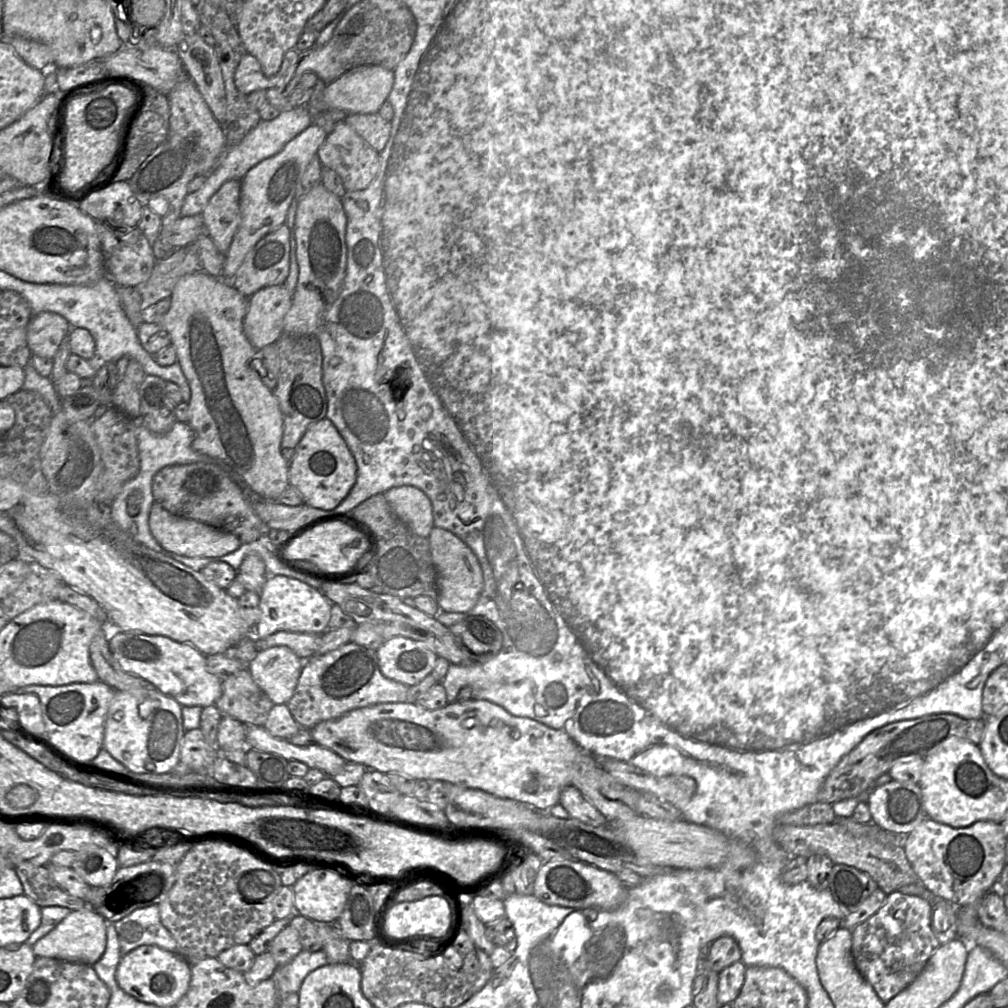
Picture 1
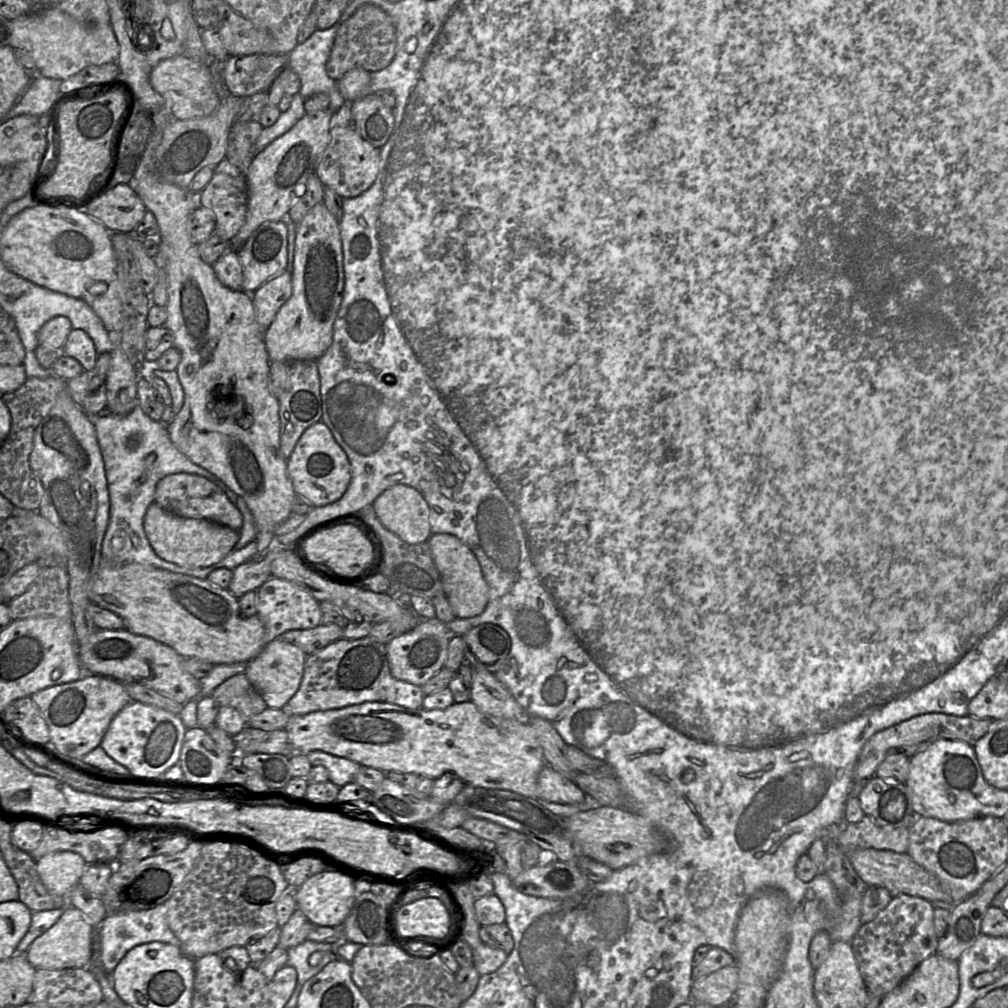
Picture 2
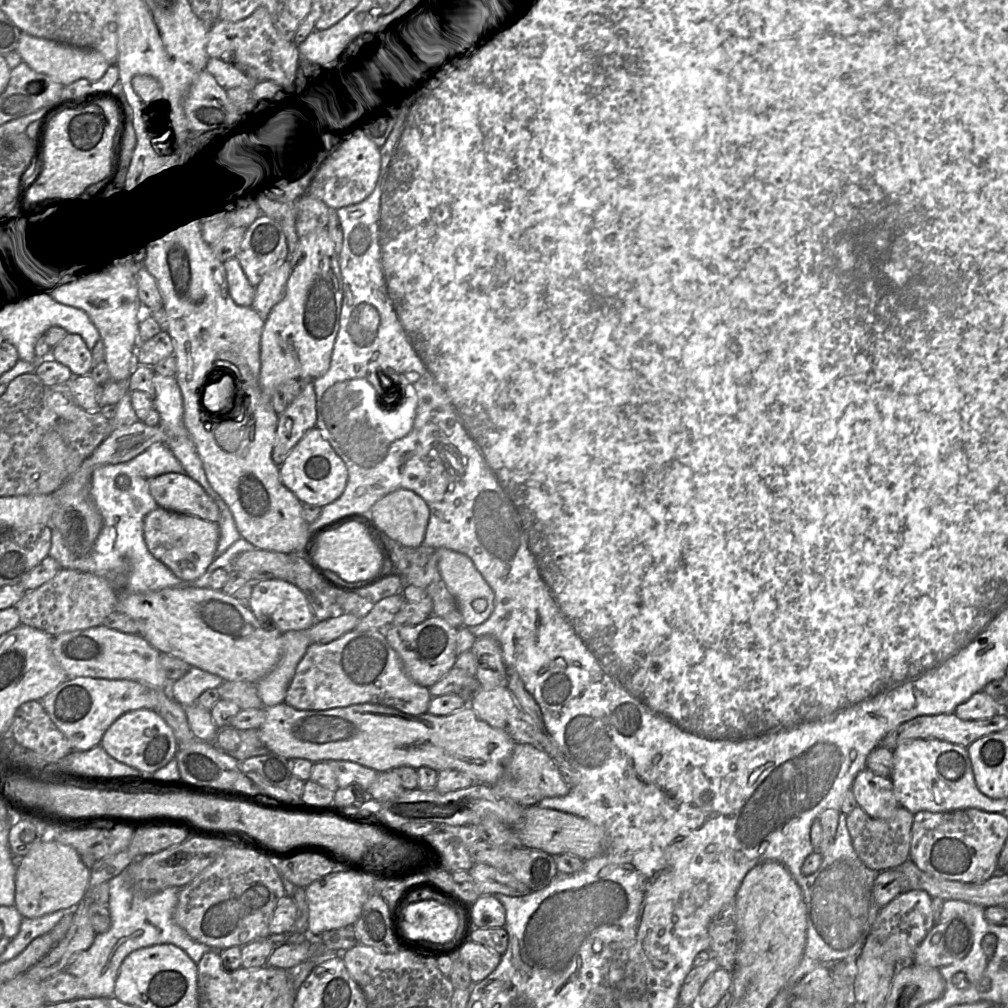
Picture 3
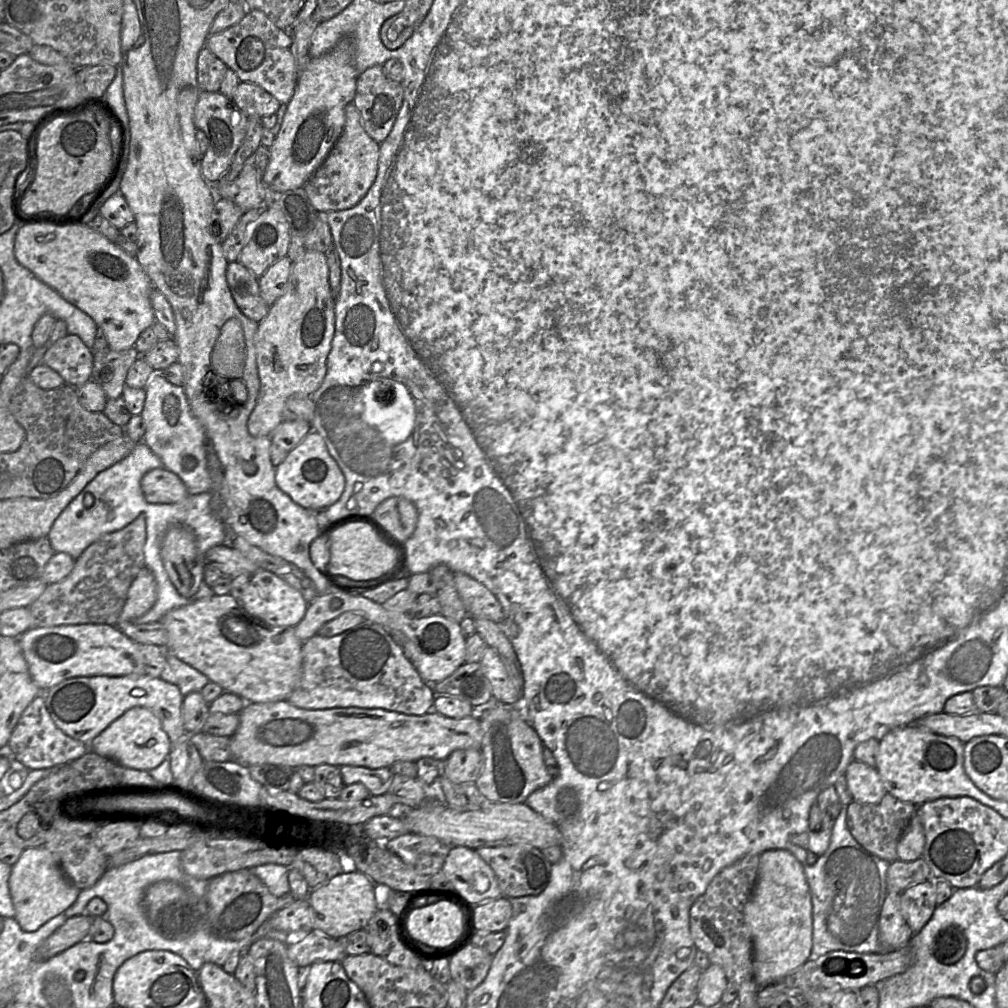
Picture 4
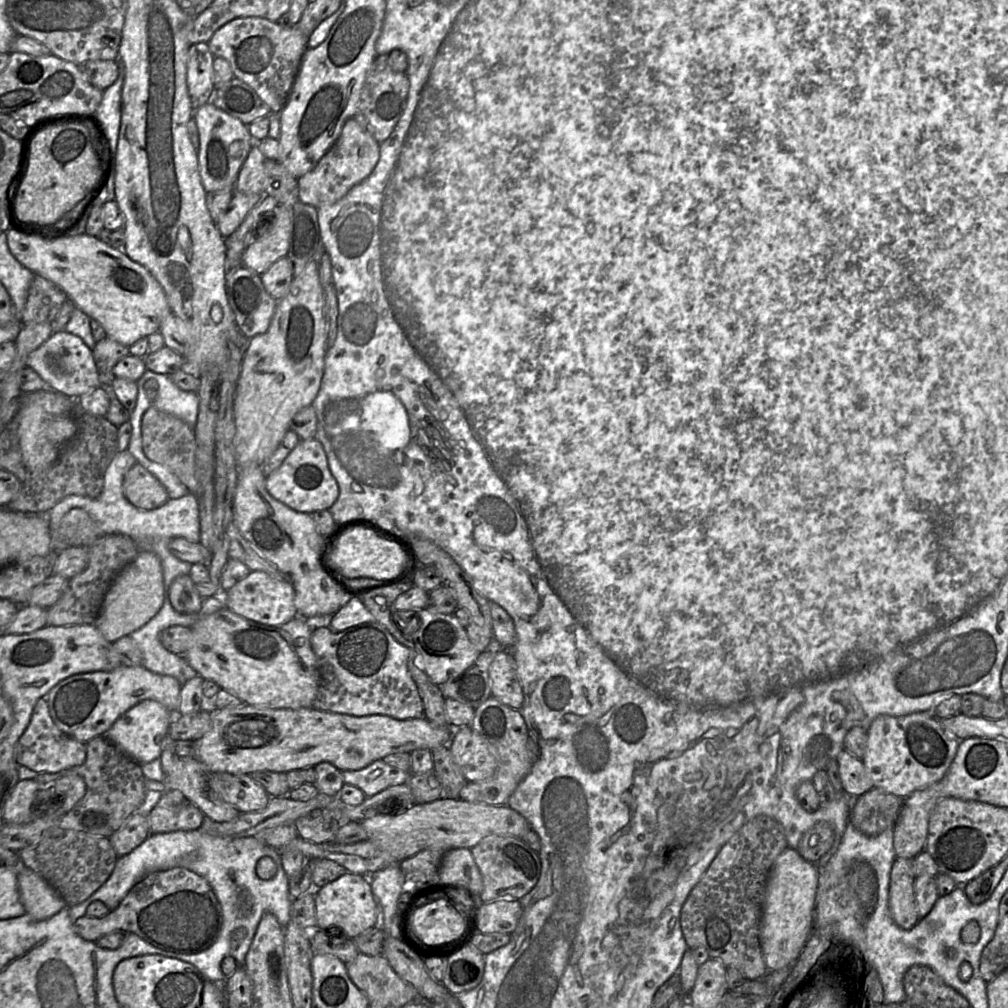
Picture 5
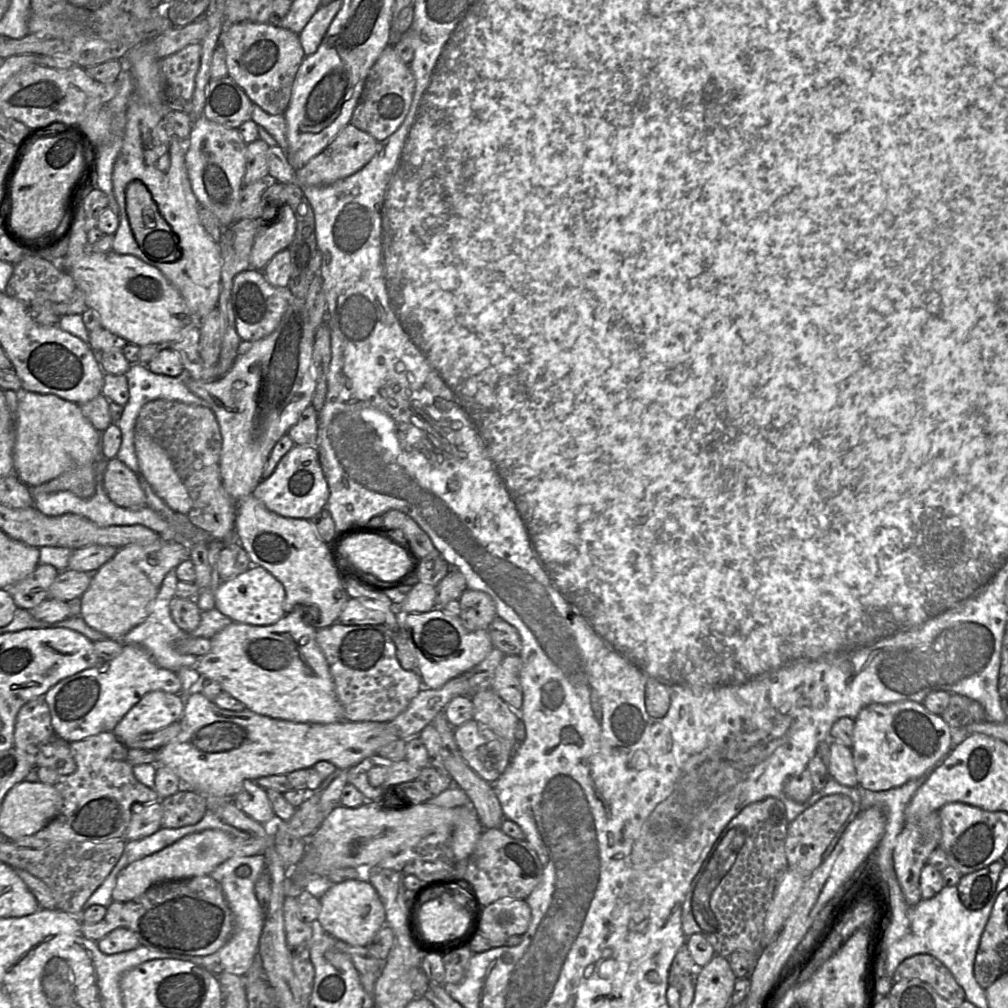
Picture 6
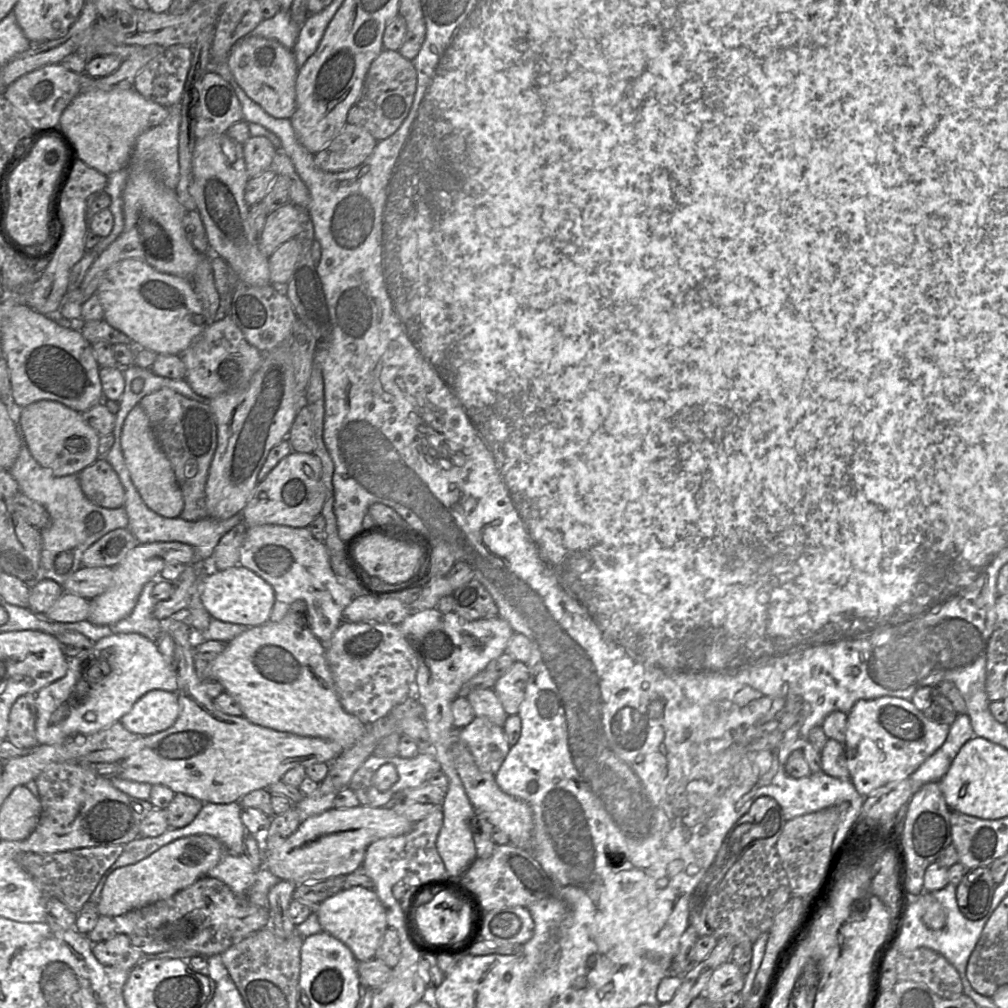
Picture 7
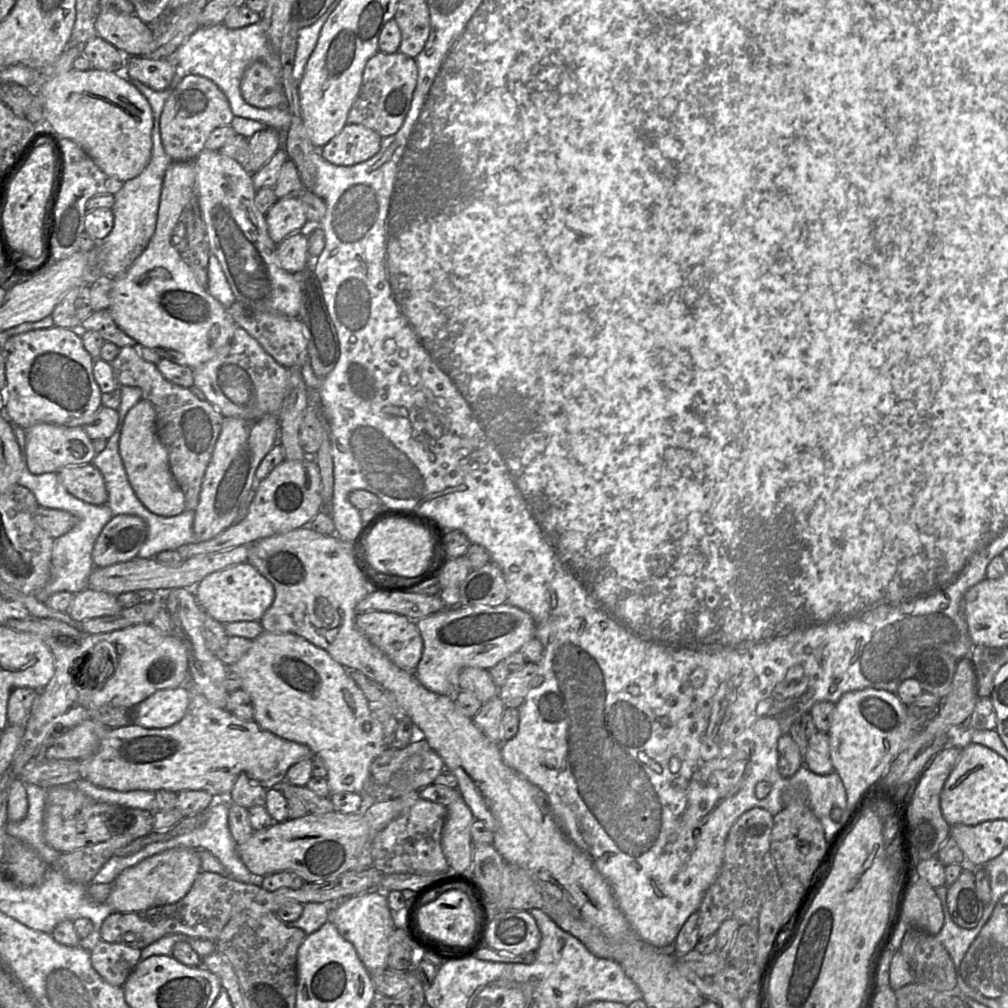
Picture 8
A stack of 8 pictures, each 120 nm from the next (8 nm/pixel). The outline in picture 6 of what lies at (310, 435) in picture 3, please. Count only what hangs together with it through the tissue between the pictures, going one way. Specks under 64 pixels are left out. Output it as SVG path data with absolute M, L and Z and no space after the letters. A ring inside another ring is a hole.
M316 446L294 447L282 457L273 474L261 480L252 495L271 512L285 518L310 520L326 508L329 487Z

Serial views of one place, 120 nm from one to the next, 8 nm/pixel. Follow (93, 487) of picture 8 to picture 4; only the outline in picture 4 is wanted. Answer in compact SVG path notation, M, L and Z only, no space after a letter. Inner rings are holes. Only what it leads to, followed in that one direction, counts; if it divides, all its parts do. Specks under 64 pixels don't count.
M163 467L146 472L140 485L145 500L152 504L176 503L189 495L180 477Z

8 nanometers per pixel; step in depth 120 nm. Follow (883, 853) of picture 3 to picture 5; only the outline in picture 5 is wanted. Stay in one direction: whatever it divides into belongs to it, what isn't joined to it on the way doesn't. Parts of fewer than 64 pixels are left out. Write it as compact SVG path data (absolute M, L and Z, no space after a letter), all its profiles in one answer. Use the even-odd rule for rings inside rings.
M878 788L853 798L849 822L860 832L876 836L894 828L904 798Z

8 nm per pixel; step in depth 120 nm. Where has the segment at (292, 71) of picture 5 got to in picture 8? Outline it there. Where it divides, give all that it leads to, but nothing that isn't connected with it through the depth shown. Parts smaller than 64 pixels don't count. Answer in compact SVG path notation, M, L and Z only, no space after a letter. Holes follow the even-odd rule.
M262 61L252 63L244 71L240 91L243 99L254 107L287 109L280 73L277 74Z

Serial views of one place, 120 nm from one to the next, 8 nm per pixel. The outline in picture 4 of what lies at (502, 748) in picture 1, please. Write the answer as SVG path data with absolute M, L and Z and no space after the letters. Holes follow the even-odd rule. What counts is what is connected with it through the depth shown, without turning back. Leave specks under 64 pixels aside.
M284 700L269 703L246 703L239 713L239 718L239 726L230 737L230 748L232 760L246 766L271 764L295 769L303 765L316 767L328 764L338 768L356 766L378 769L390 767L397 761L416 762L423 757L443 762L455 750L480 749L482 743L482 731L479 719L475 715L475 708L474 715L453 719L433 710L424 715L405 715L380 708L303 709Z

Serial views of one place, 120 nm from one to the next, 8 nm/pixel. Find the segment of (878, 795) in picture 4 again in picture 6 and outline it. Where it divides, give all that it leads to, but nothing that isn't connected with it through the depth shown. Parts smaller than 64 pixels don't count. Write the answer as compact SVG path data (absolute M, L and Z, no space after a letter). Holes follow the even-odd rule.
M830 740L830 778L848 787L858 787L856 769L851 748L836 740Z

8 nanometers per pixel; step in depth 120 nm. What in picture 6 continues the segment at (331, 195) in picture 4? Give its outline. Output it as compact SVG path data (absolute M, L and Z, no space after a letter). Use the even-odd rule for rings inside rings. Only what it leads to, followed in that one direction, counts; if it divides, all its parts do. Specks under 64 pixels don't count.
M349 123L320 154L295 171L295 180L300 186L327 186L345 179L361 170L374 157L378 143L371 135Z

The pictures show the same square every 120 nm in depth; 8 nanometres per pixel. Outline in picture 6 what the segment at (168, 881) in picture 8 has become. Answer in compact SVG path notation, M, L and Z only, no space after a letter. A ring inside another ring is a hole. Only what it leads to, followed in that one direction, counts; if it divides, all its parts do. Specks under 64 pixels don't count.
M205 830L186 835L163 850L125 867L117 876L112 892L113 901L131 901L151 886L163 881L208 876L216 867L230 858L264 854L266 848L266 840L256 837L242 840L219 830Z

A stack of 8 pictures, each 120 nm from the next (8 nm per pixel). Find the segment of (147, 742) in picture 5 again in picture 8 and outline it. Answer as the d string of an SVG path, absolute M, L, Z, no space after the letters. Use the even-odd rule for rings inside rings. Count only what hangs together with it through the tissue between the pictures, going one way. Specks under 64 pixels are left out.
M185 685L158 690L132 709L132 724L149 729L163 729L182 720L189 705Z

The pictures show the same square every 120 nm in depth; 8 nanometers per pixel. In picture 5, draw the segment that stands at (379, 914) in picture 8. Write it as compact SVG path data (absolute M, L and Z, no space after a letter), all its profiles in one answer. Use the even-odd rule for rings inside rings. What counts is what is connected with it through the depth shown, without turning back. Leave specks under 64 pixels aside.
M346 873L338 879L315 889L316 928L330 935L354 939L378 926L379 913L367 876Z

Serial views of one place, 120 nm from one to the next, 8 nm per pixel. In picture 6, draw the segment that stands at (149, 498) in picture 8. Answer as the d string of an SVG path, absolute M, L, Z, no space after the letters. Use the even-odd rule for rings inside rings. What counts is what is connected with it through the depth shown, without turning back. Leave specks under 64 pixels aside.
M135 431L134 446L139 476L172 511L187 515L191 498L166 451L139 431Z

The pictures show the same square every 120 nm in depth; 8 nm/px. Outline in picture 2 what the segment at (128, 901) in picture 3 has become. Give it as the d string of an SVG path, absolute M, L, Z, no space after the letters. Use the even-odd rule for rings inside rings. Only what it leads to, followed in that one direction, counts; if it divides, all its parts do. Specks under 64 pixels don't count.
M160 904L147 910L128 911L123 914L107 915L96 928L99 939L99 966L111 975L126 953L137 945L150 942L164 942L181 946L181 942L170 929L167 921L166 904Z

